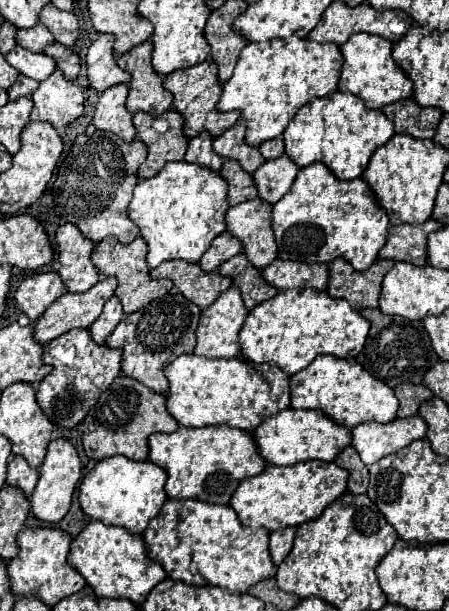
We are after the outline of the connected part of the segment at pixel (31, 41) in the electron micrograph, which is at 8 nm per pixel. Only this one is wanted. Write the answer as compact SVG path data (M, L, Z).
M37 23L31 29L19 29L17 31L17 43L23 49L29 49L33 53L43 51L49 43L53 43L55 39L51 37L51 31L47 31L47 27L43 27L43 23Z

